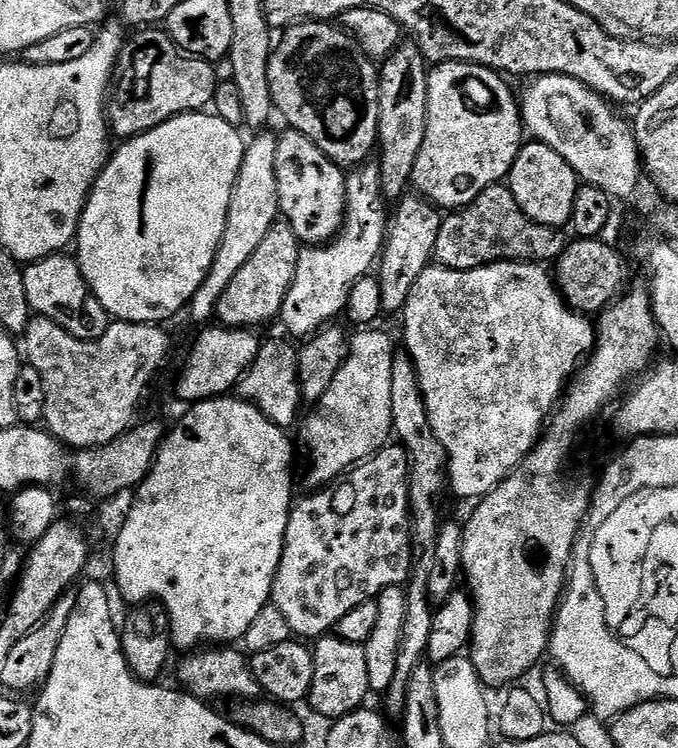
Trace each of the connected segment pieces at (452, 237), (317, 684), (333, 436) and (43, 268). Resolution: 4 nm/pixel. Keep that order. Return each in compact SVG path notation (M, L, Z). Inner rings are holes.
M492 184L474 202L441 219L434 260L439 267L454 270L474 270L501 260L555 262L566 247L564 234L559 228L534 222L520 209L508 187Z
M325 634L315 641L314 682L308 691L307 703L328 722L335 722L340 717L356 711L370 696L370 674L366 674L366 654L363 644L346 642L335 634Z
M360 330L356 337L351 337L344 364L338 374L334 374L334 382L330 382L322 401L328 416L312 416L304 424L304 444L312 451L312 461L304 476L309 489L320 490L339 480L348 469L385 447L393 435L390 410L392 340L384 332L372 331L376 330Z
M57 254L31 261L24 268L24 285L28 304L35 315L50 318L50 322L58 322L62 330L79 340L97 340L99 336L106 334L110 323L108 311L88 289L80 265L71 255Z

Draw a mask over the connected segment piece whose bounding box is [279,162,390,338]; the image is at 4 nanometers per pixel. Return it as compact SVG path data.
M365 162L353 167L347 173L345 182L345 216L340 232L325 244L319 246L301 247L298 266L294 274L294 282L284 299L284 305L279 314L279 319L299 338L316 335L321 328L327 328L333 323L336 315L343 313L348 307L350 290L364 276L373 271L374 265L379 261L384 250L384 238L388 235L389 209L384 209L386 197L380 181L380 165L376 162Z

